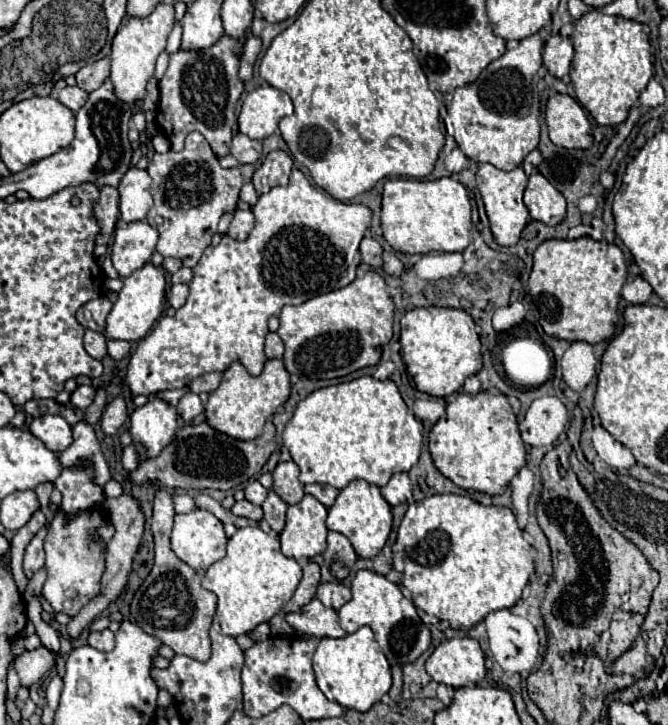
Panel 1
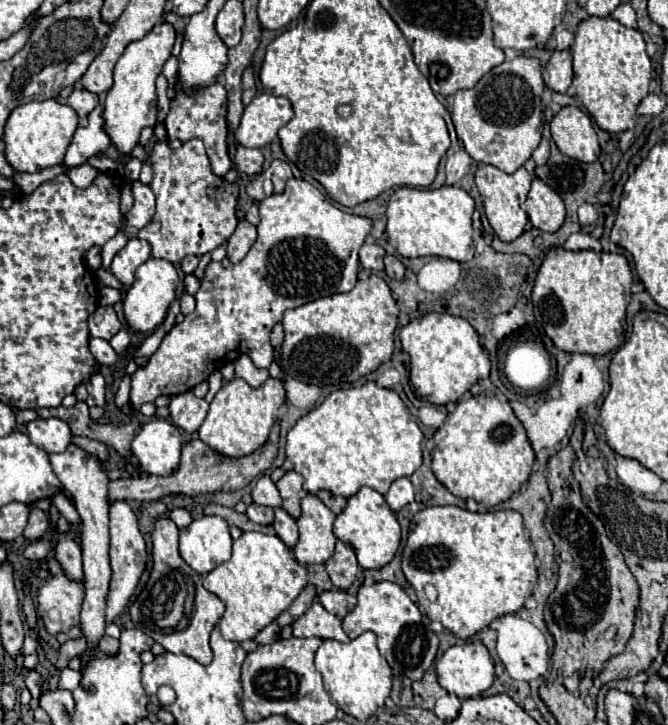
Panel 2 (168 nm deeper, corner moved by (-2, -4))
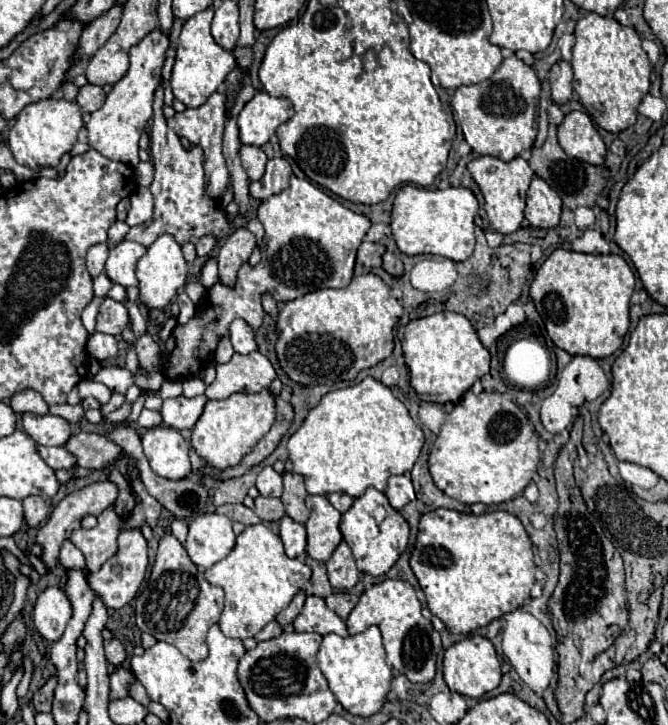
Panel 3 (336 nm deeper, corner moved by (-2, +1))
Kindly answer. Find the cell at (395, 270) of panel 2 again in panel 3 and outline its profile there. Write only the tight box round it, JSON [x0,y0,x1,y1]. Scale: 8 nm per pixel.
[383,253,403,275]

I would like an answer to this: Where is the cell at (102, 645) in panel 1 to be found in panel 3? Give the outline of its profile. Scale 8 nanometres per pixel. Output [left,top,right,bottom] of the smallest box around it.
[105,639,125,667]

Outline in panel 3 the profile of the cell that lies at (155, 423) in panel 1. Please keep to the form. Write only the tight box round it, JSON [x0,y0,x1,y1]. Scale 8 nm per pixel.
[143,427,191,481]

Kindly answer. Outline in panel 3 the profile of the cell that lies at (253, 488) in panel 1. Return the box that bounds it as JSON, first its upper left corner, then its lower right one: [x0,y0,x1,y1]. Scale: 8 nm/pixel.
[255,467,283,497]

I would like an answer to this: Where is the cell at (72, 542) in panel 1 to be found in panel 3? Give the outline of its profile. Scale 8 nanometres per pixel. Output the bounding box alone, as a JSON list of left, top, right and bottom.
[33,587,71,641]

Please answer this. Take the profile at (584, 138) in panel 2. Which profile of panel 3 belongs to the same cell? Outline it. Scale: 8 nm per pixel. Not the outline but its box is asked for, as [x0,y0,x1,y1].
[557,111,607,165]

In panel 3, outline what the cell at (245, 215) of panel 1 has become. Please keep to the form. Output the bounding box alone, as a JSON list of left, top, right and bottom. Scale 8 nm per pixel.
[217,227,255,287]

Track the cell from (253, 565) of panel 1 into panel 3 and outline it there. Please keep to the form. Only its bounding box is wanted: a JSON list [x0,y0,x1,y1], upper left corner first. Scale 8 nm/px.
[205,525,311,639]

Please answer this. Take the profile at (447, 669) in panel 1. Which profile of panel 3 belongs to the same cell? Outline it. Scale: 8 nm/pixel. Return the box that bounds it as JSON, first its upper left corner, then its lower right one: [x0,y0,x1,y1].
[443,635,503,699]

